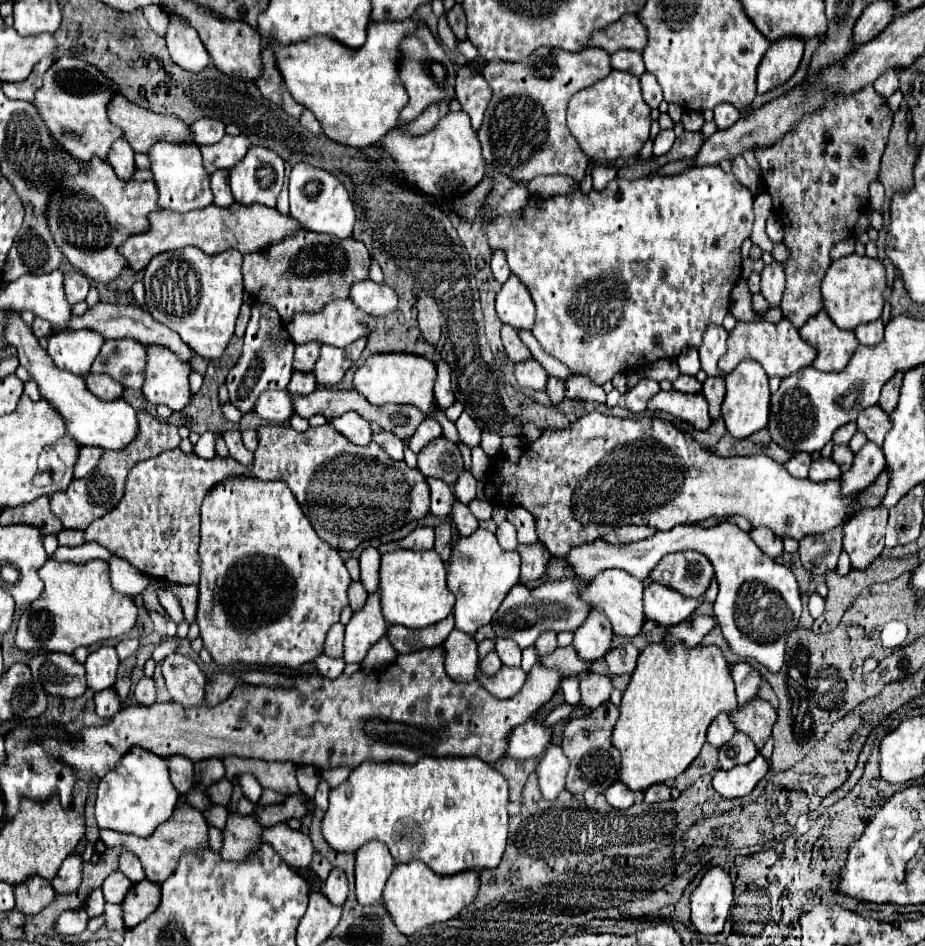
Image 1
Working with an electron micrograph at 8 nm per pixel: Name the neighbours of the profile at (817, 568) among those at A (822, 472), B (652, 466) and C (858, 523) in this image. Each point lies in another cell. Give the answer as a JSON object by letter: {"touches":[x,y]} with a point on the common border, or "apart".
{"A":"apart","B":{"touches":[820,533]},"C":{"touches":[841,538]}}

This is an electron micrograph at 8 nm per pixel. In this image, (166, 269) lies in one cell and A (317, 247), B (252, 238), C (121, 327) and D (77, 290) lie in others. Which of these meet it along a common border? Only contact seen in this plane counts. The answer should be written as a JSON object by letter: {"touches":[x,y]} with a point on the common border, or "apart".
{"A":{"touches":[241,271]},"B":{"touches":[194,246]},"C":{"touches":[169,329]},"D":"apart"}

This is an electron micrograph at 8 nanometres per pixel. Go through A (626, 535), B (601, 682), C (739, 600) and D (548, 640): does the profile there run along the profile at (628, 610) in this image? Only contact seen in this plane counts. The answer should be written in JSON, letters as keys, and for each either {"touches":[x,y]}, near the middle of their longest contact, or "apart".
{"A":"apart","B":"apart","C":{"touches":[617,568]},"D":"apart"}

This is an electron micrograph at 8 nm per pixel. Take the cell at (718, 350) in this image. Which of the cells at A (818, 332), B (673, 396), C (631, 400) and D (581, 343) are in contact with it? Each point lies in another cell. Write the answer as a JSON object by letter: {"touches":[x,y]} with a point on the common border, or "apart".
{"A":"apart","B":"apart","C":"apart","D":{"touches":[705,330]}}

